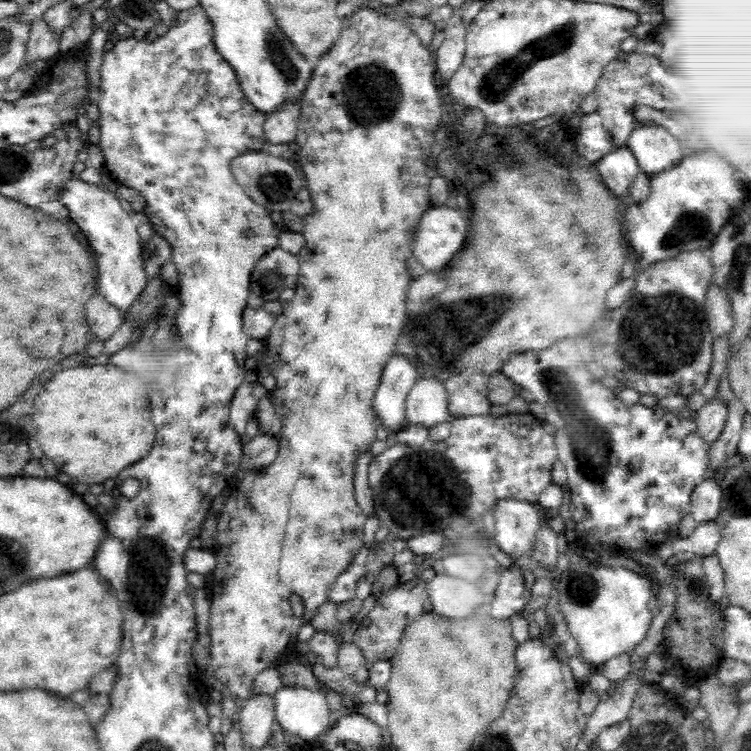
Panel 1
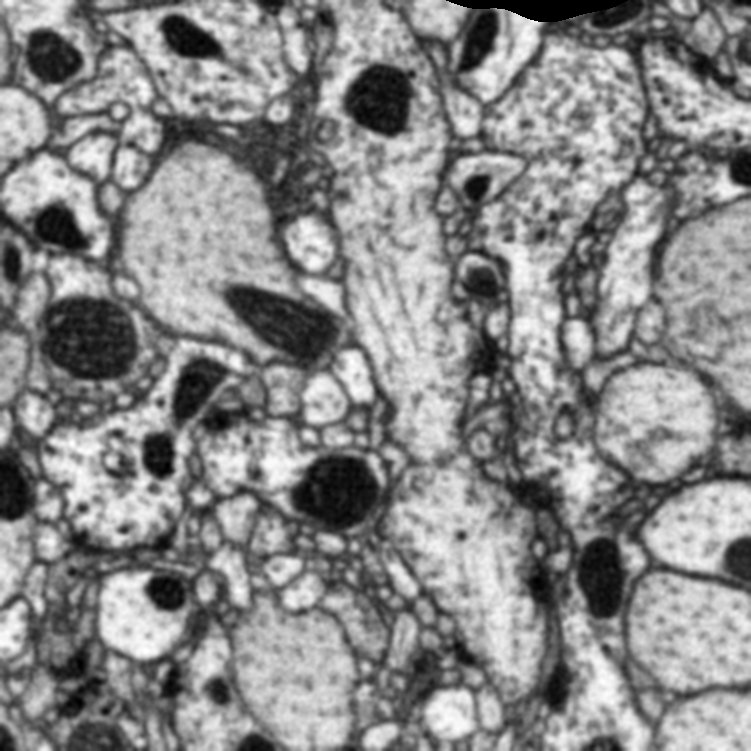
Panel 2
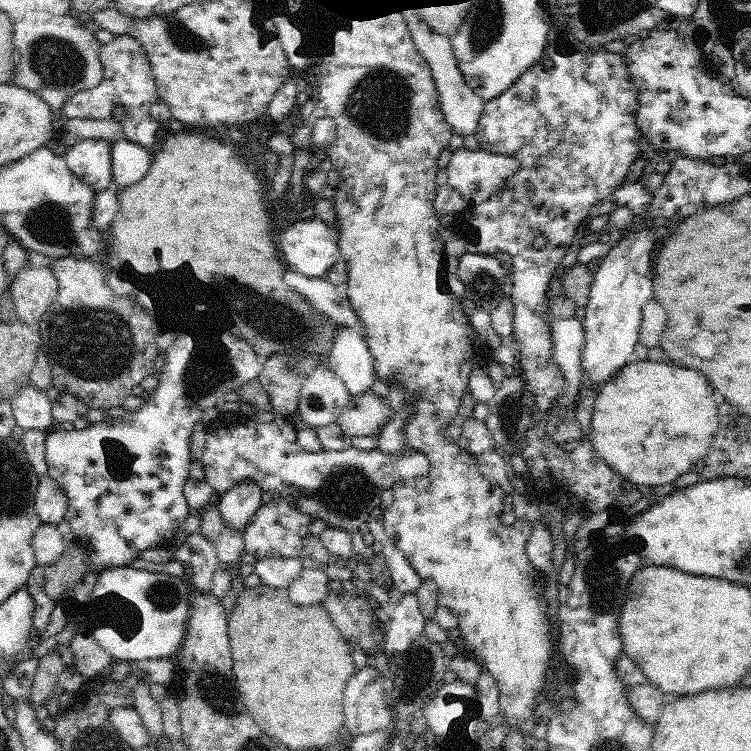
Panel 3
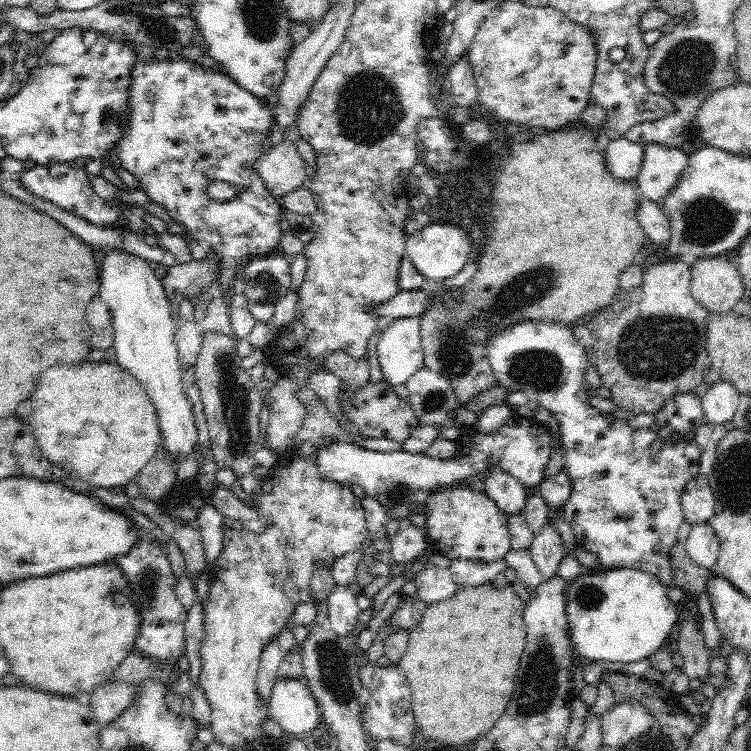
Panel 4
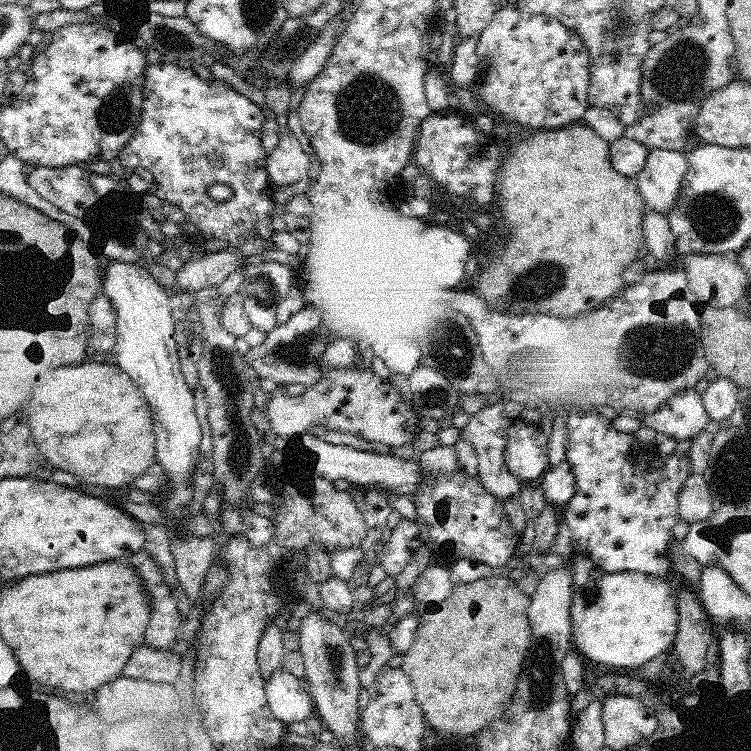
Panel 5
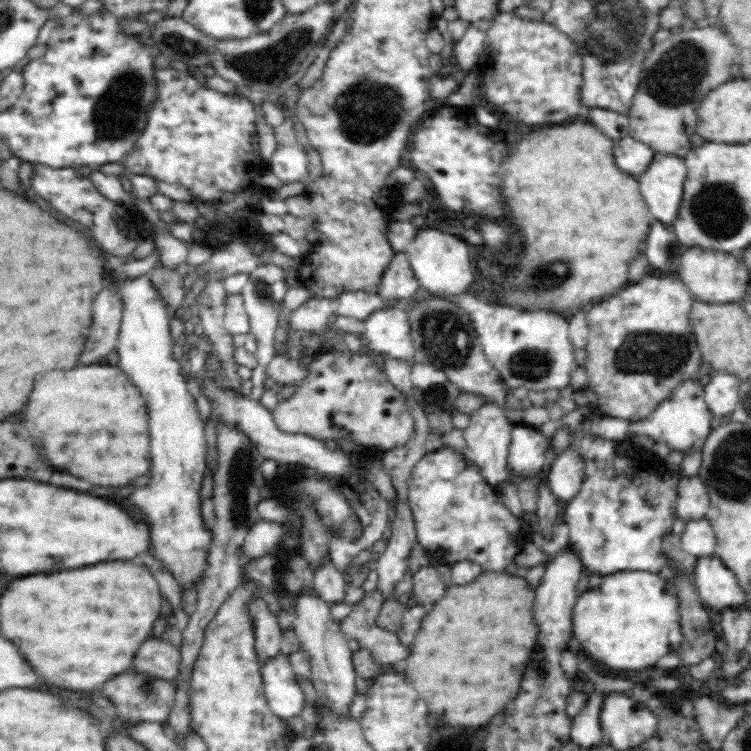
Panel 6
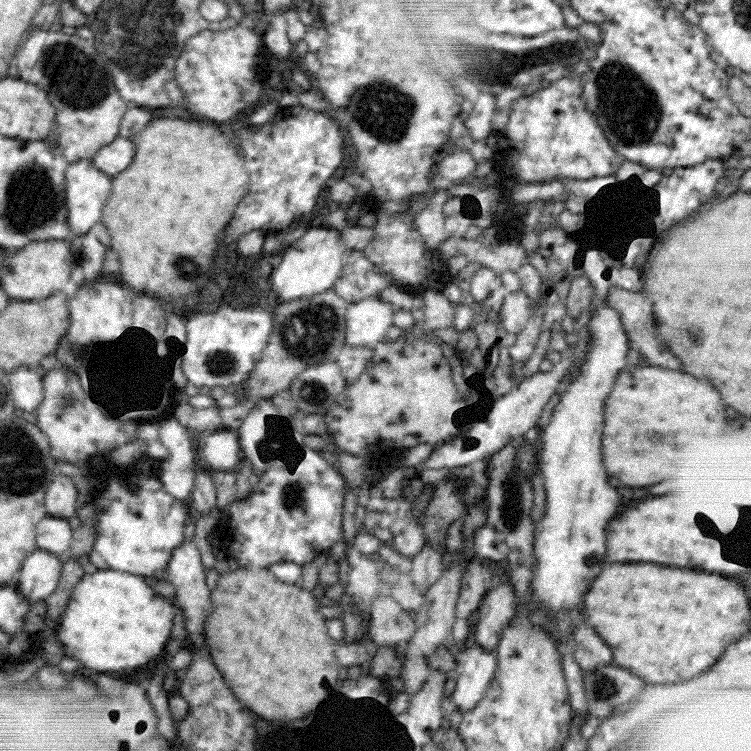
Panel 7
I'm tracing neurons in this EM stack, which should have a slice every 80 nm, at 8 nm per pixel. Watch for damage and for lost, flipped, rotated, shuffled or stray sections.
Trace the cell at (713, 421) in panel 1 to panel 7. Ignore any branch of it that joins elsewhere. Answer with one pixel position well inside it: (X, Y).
(25, 384)

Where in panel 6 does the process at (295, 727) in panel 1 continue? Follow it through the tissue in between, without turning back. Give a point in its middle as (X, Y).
(285, 698)

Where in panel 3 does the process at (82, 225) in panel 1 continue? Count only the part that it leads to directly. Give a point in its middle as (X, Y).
(621, 288)

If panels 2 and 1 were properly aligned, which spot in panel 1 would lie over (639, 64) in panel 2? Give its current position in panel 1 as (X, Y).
(111, 64)

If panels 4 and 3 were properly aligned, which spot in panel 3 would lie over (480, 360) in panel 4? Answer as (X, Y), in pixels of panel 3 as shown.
(270, 360)

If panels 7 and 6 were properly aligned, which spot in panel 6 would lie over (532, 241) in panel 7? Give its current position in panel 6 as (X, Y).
(218, 241)

